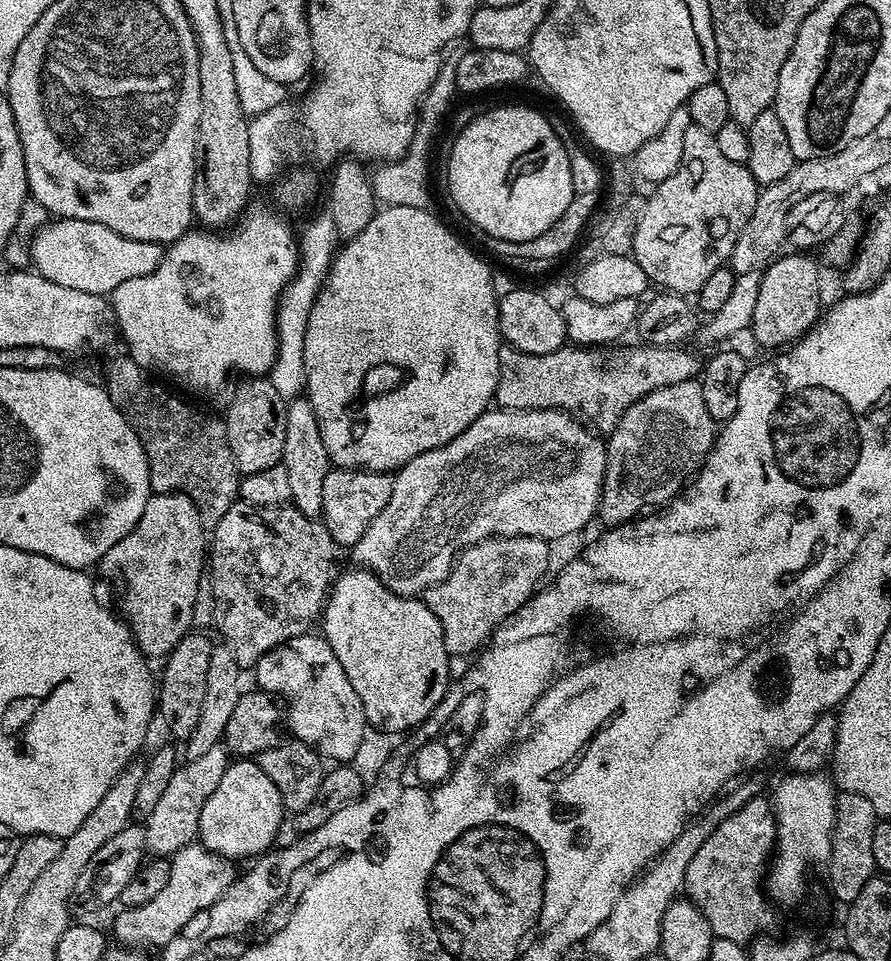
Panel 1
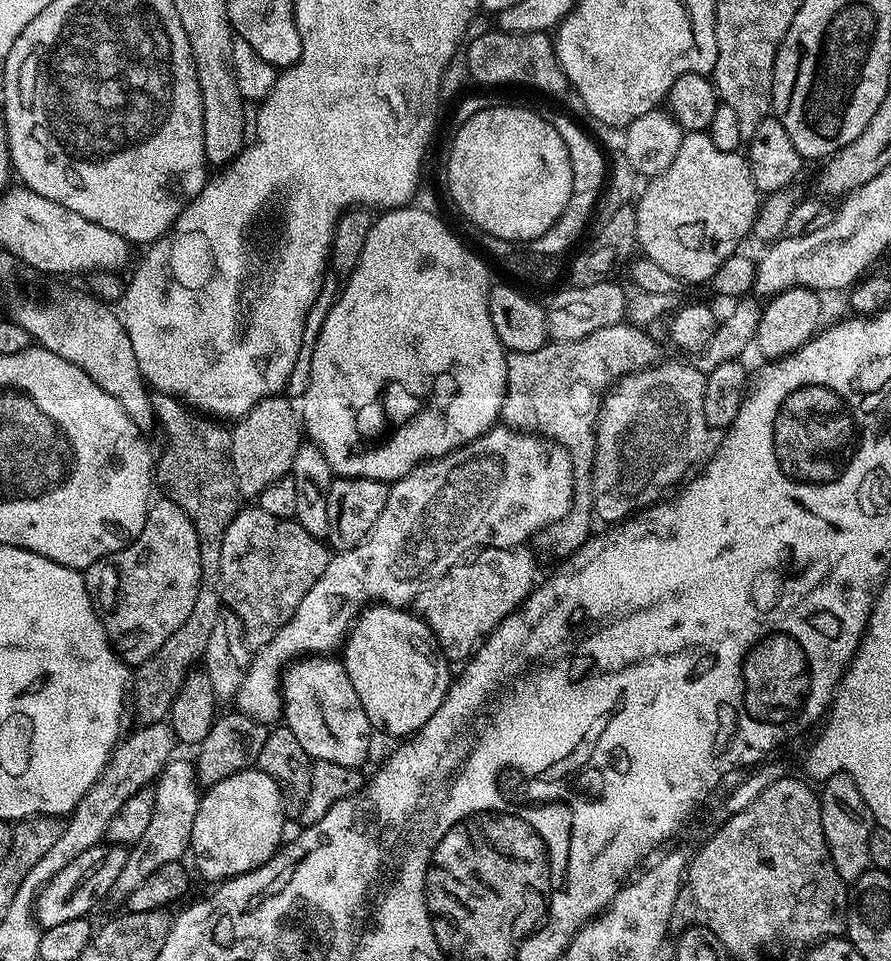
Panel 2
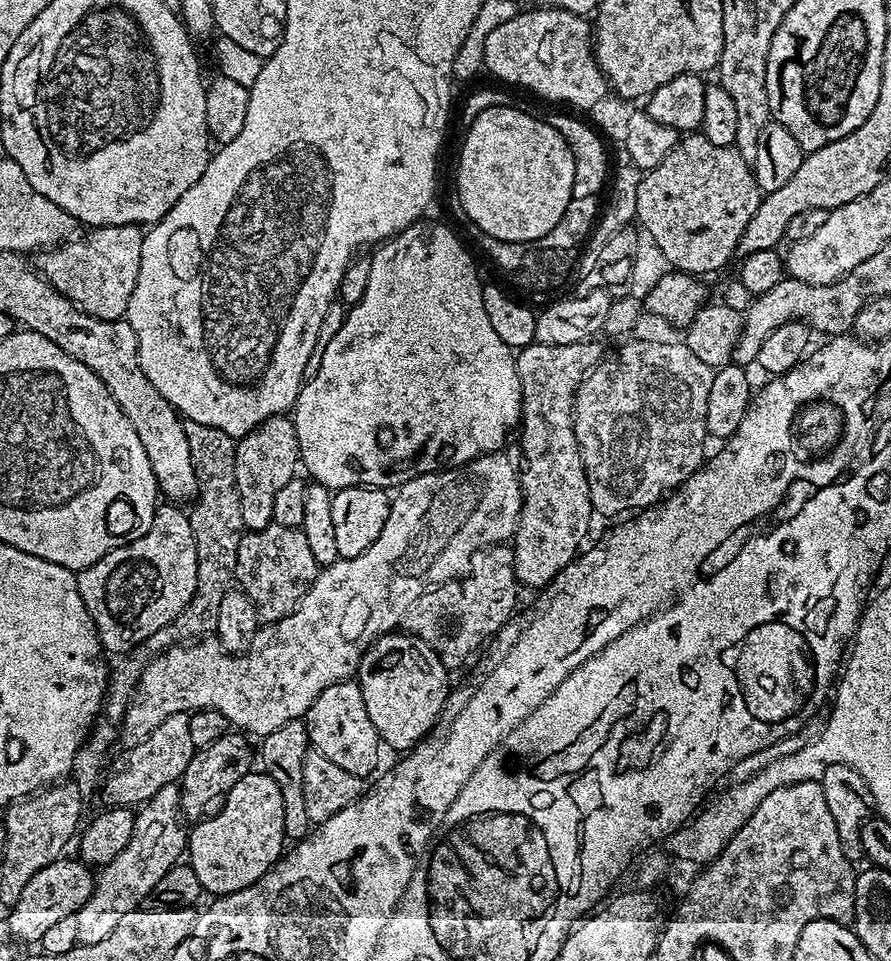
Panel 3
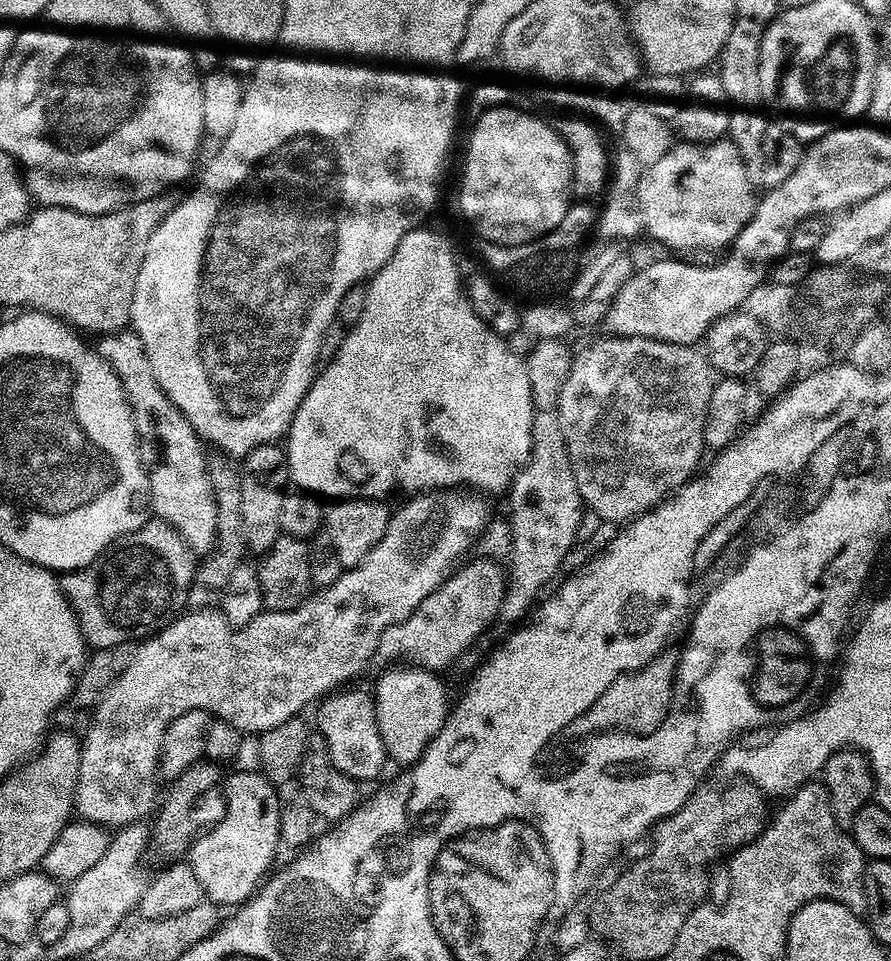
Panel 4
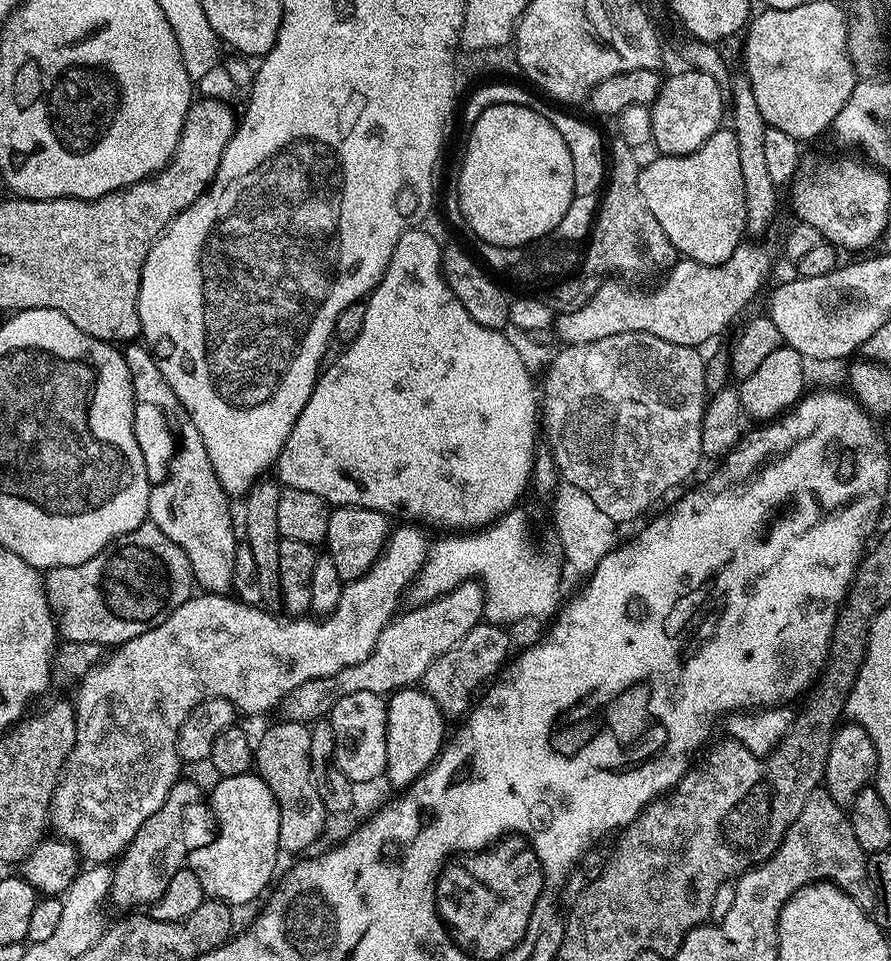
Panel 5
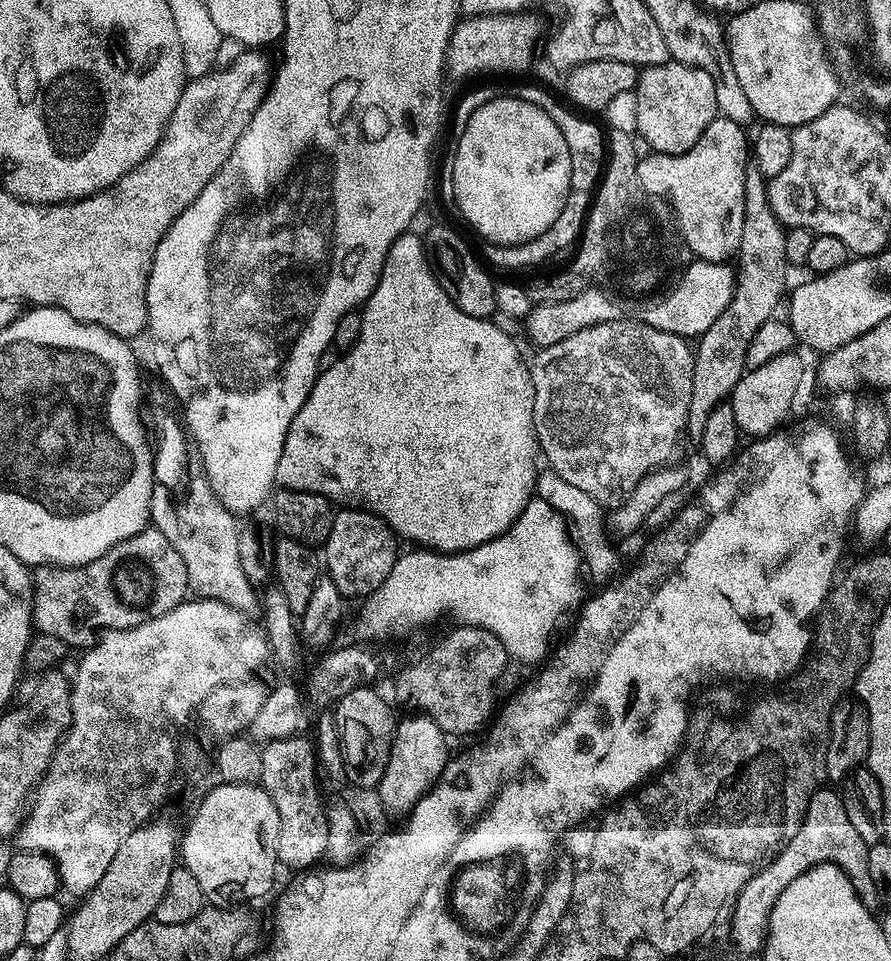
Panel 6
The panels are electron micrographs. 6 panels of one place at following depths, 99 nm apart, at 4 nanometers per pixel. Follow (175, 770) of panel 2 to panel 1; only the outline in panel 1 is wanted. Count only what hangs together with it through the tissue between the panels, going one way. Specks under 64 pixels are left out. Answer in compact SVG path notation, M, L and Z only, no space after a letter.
M218 746L202 754L202 758L188 760L177 767L158 806L154 806L152 813L146 817L144 837L148 839L147 851L153 857L171 858L174 853L199 837L202 806L206 806L206 798L214 794L218 782L222 782L222 774L226 774L229 763L230 753L227 747Z

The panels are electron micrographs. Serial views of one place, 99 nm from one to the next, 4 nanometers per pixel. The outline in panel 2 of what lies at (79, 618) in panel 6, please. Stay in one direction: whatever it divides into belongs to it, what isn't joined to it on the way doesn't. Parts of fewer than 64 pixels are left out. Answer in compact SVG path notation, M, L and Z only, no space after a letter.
M163 498L157 499L149 507L146 526L134 543L94 562L83 569L82 575L92 608L109 640L121 653L126 654L129 665L142 665L164 645L174 630L178 630L178 626L182 626L182 622L186 622L186 618L190 618L190 610L194 610L194 598L198 598L200 589L198 534L188 515L177 504Z

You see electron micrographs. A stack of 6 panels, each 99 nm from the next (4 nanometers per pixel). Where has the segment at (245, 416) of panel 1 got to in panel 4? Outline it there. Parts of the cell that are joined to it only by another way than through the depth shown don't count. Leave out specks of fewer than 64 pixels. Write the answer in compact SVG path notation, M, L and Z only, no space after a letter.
M279 443L263 444L250 450L242 462L242 526L247 551L261 556L273 548L274 542L282 534L280 531L279 509L282 507L284 480L286 484L286 452Z

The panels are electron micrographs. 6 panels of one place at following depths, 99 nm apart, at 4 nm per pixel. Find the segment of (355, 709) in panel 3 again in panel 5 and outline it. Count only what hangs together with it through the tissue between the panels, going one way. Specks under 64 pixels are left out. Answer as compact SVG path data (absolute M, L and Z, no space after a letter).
M373 692L346 694L330 713L330 723L336 739L334 763L336 771L346 774L353 785L368 784L386 772L386 726L388 705L385 697Z

